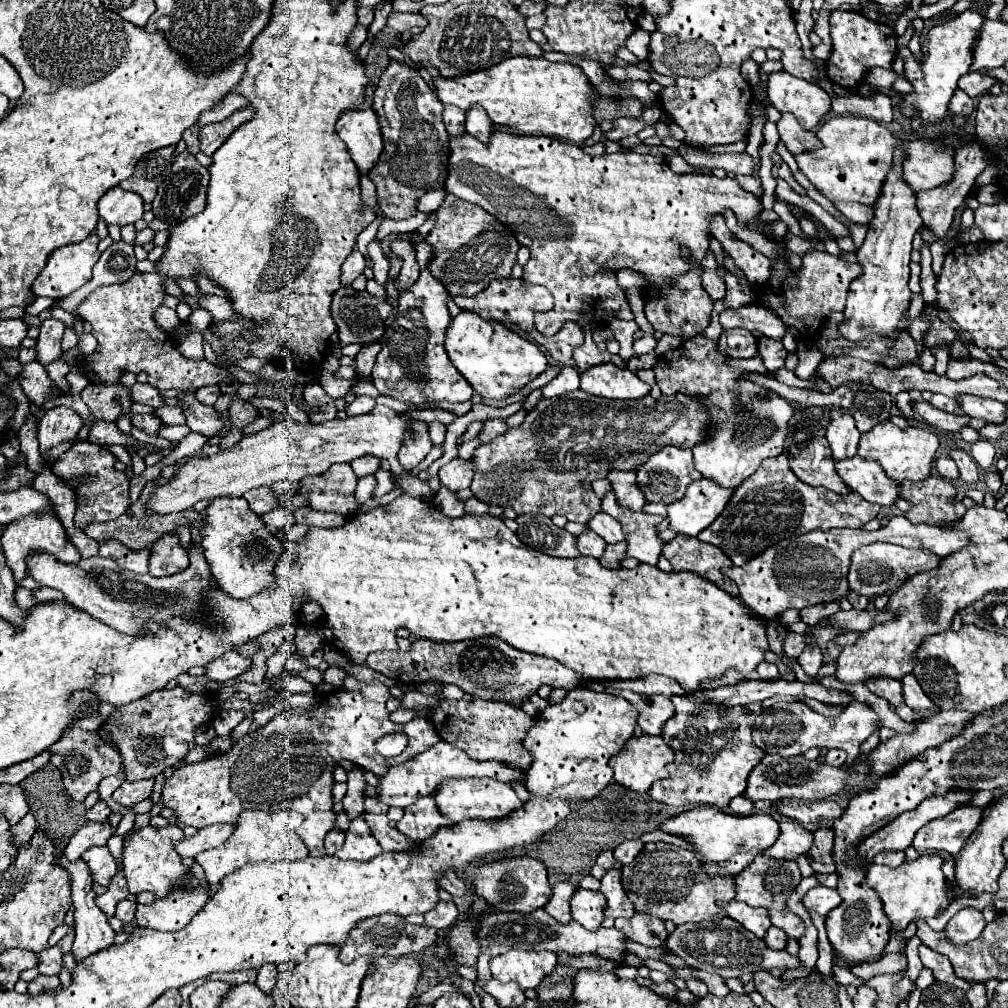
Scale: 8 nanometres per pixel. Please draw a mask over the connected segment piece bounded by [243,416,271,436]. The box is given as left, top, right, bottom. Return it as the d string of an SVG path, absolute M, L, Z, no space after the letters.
M259 416L259 418L255 418L251 424L247 424L247 426L243 428L243 434L249 436L249 434L259 432L259 430L263 430L263 428L269 428L269 426L271 426L271 418L269 418L269 416Z

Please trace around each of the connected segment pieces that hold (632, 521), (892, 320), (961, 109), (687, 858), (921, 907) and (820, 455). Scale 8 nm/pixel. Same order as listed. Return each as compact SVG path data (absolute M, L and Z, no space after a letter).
M613 494L603 498L603 512L613 516L623 526L623 534L627 540L627 556L655 566L663 546L655 530L655 526L661 522L661 516L623 510L621 506L617 506Z
M895 150L895 166L893 166L891 174L887 176L887 180L883 184L881 198L873 204L875 220L871 220L871 230L867 232L867 238L865 238L863 246L857 250L857 262L863 268L863 274L851 282L849 296L847 296L847 306L843 310L845 320L839 324L839 336L843 340L853 342L853 344L863 342L871 334L889 336L889 338L895 336L899 320L903 318L903 314L909 308L911 290L909 290L907 282L909 282L909 262L911 262L911 258L909 258L911 240L913 240L913 234L921 228L923 222L921 222L921 216L915 208L915 192L901 180L901 160L903 160L903 152Z
M957 88L955 94L953 94L953 98L951 98L951 102L949 102L949 110L953 114L971 114L973 108L975 108L975 100L969 98L963 90Z
M649 842L637 858L621 868L621 884L637 912L671 920L677 926L687 922L717 920L723 916L721 902L735 898L735 884L723 878L705 878L697 856L681 842Z
M923 854L915 862L903 862L901 868L877 866L869 864L865 872L865 884L873 888L881 902L883 910L891 922L891 934L901 934L907 930L907 924L915 918L929 918L935 916L939 908L947 908L947 894L945 894L945 874L941 872L941 858L937 854Z
M825 436L811 438L807 446L789 446L789 466L795 476L809 486L825 486L837 494L847 494L849 486L841 482L833 458L829 458L829 444Z

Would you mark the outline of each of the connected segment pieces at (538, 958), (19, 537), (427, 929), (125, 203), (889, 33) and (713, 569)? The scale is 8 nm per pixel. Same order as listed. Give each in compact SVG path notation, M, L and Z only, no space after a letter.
M509 950L491 962L491 974L499 982L517 982L521 990L537 988L557 964L557 954Z
M43 516L43 518L21 518L21 522L13 522L7 526L5 534L1 536L1 548L3 548L3 556L5 556L5 564L13 570L13 576L15 576L15 582L19 584L23 578L29 576L29 570L27 570L27 558L31 554L37 554L37 552L45 552L45 554L51 554L53 558L57 558L59 562L65 562L65 564L77 564L81 560L77 548L69 542L61 522L55 518L55 516Z
M379 914L379 916L371 916L371 918L361 920L349 932L349 938L339 948L339 958L345 964L349 964L357 956L399 956L399 954L411 954L411 952L419 952L425 946L433 944L435 938L437 938L437 930L433 930L431 926L409 924L409 922L405 922L405 918L399 918L395 914Z
M119 186L107 190L99 200L99 216L117 226L135 224L143 216L143 200L139 194L121 190Z
M833 10L829 22L831 22L833 52L825 62L825 74L833 84L853 90L863 82L863 76L867 76L871 68L893 70L893 60L897 56L897 34L891 26L883 22L873 22L859 12L845 12L845 10Z
M677 534L673 540L669 540L665 544L663 554L671 562L673 570L695 572L695 574L711 580L713 584L717 584L731 596L739 596L735 582L721 574L723 566L733 566L733 564L725 556L725 552L719 550L717 546L701 542L699 538Z

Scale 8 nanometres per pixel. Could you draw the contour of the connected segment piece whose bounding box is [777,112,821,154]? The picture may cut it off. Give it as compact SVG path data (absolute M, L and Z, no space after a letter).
M783 112L779 122L777 122L777 128L779 128L779 138L781 142L787 146L787 150L791 154L799 154L801 150L809 150L809 148L817 148L821 142L817 142L817 136L815 132L811 130L805 130L799 126L799 122L793 118L793 114L789 112Z

